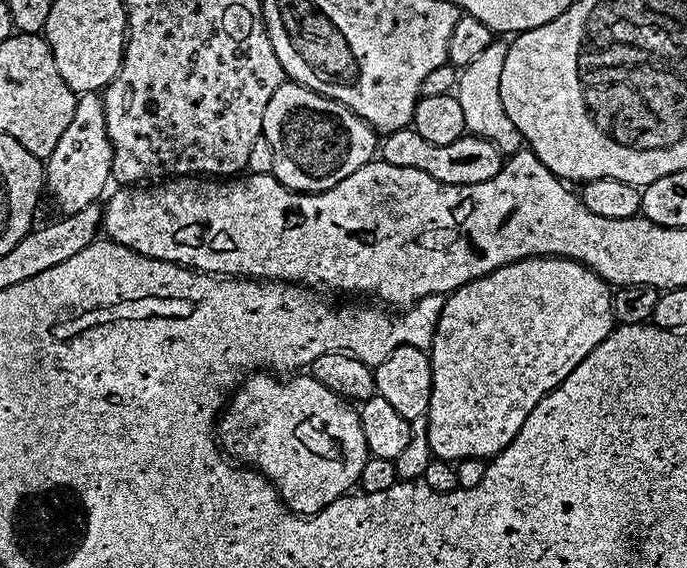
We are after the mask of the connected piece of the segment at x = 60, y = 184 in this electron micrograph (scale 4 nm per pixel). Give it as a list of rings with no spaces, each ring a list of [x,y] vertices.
[[[86,92],[77,99],[74,118],[58,138],[58,146],[49,154],[44,164],[44,183],[47,195],[52,195],[57,213],[69,216],[86,210],[105,195],[104,187],[110,184],[112,174],[112,143],[106,130],[104,101],[97,93]]]

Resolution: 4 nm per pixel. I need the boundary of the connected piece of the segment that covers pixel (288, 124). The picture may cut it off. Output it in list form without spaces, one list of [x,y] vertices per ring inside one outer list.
[[[286,82],[274,90],[270,102],[266,102],[266,114],[262,114],[262,135],[274,150],[274,166],[271,175],[279,184],[284,184],[294,192],[325,192],[342,178],[350,178],[354,170],[372,163],[378,152],[378,136],[373,128],[359,120],[346,106],[318,94],[301,84]]]

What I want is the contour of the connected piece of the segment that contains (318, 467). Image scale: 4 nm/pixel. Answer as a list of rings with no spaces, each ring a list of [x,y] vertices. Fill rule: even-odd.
[[[264,370],[245,376],[231,393],[218,420],[218,444],[233,461],[262,473],[278,490],[285,506],[298,516],[318,514],[339,496],[349,495],[357,487],[369,457],[360,413],[349,401],[334,390],[326,390],[310,374],[277,378]]]

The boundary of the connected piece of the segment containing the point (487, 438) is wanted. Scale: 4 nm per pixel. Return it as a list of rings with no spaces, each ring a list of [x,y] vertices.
[[[533,256],[530,260],[519,260],[513,264],[502,266],[485,276],[479,276],[477,280],[472,280],[469,284],[454,293],[451,293],[444,301],[444,309],[438,318],[438,326],[434,330],[430,355],[432,357],[432,393],[430,394],[430,406],[426,417],[428,424],[428,437],[426,443],[429,453],[440,460],[482,460],[487,461],[510,446],[520,435],[522,426],[528,423],[530,410],[538,406],[538,402],[544,399],[546,394],[550,394],[558,385],[569,376],[569,374],[598,346],[598,342],[605,340],[607,336],[613,335],[614,317],[612,314],[612,293],[607,280],[601,278],[597,272],[590,270],[585,264],[578,263],[577,260],[565,260],[559,256]]]

